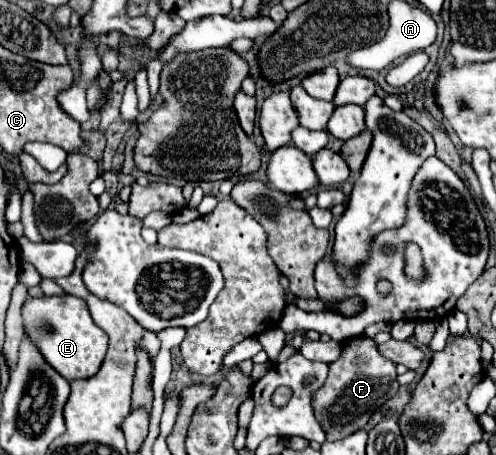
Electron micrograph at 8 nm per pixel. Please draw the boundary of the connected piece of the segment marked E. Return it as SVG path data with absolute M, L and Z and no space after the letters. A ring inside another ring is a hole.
M72 295L30 299L22 307L22 319L26 335L30 335L30 339L42 351L44 359L62 377L74 381L74 379L88 379L98 373L108 349L108 335L92 321L84 299Z

